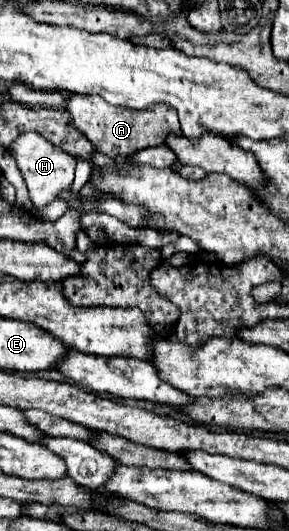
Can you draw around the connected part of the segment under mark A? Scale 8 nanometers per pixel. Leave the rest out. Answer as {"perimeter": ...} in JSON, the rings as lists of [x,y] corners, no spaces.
{"perimeter":[[[72,95],[66,101],[64,109],[70,113],[74,127],[96,147],[96,151],[112,159],[126,159],[138,153],[140,149],[162,145],[166,141],[166,135],[172,131],[180,135],[178,115],[168,105],[150,105],[150,109],[134,111],[134,109],[118,109],[102,101],[102,97]]]}

